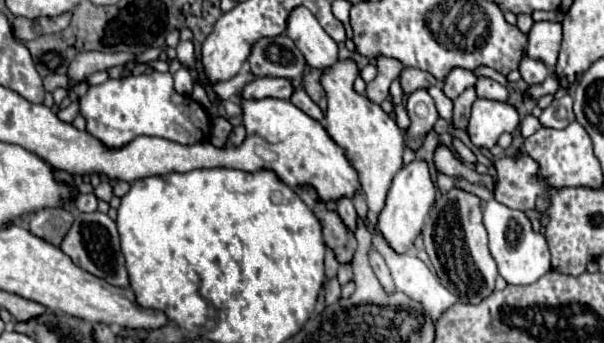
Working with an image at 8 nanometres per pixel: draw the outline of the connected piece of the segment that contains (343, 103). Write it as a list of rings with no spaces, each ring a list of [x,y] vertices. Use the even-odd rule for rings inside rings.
[[[337,61],[335,67],[327,69],[323,73],[323,87],[327,91],[327,133],[331,135],[331,139],[345,149],[345,157],[349,159],[351,167],[357,171],[359,175],[359,183],[363,187],[365,199],[367,199],[367,219],[371,221],[371,225],[377,229],[377,219],[379,213],[385,205],[385,197],[389,191],[389,185],[395,177],[395,173],[399,171],[399,167],[403,167],[403,149],[405,149],[405,137],[403,131],[397,127],[397,123],[375,103],[371,103],[367,97],[357,95],[353,91],[353,79],[359,75],[359,69],[353,61]]]

